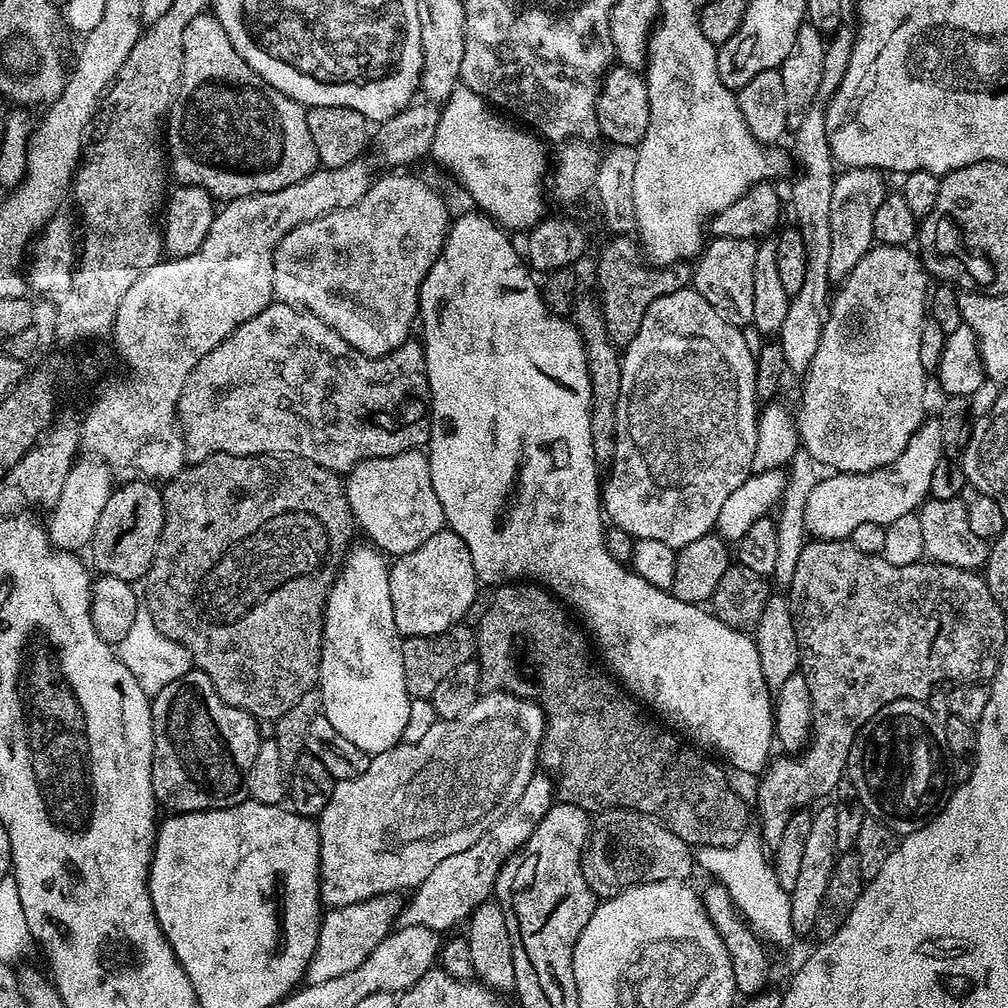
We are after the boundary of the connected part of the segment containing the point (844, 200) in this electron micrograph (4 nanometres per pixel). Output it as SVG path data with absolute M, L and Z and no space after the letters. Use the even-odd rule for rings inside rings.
M849 168L833 179L830 200L829 271L834 282L843 281L874 244L873 218L888 195L885 177L874 168Z

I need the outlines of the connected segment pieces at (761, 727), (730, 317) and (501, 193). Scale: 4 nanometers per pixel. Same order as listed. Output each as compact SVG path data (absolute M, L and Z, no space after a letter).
M460 216L451 221L448 236L444 239L444 250L434 262L434 266L430 266L420 287L418 320L421 325L424 323L422 343L432 418L426 455L430 466L430 482L434 482L434 494L438 494L438 502L442 502L447 527L456 532L462 542L466 542L466 550L470 550L470 562L474 562L474 574L481 585L499 586L509 582L535 582L541 586L546 585L548 591L563 601L581 621L588 620L587 631L590 636L592 631L591 639L594 644L596 639L596 644L600 647L599 659L608 663L607 671L637 701L643 702L653 713L661 712L669 720L669 725L677 724L672 726L681 733L692 732L691 739L697 745L705 744L700 746L721 752L733 764L733 769L759 777L773 755L774 700L770 695L768 683L758 674L755 639L746 632L733 632L730 626L721 623L717 616L706 611L701 605L687 604L674 598L671 591L648 584L631 567L608 556L605 540L606 517L602 511L602 480L596 477L598 469L594 450L590 446L590 378L584 343L575 323L563 315L555 314L546 305L541 285L536 285L535 279L537 280L537 277L512 245L509 233L495 228L484 216Z
M718 236L707 241L694 264L691 283L696 292L702 294L702 298L706 298L706 302L726 318L726 322L737 326L752 323L756 247L752 240Z
M458 86L442 105L438 130L434 130L430 156L431 159L436 159L446 171L453 172L460 179L461 186L472 195L473 202L481 204L486 211L492 212L493 218L498 223L531 226L543 220L546 215L544 190L546 194L545 184L550 172L550 156L548 160L548 152L543 146L545 147L539 135L517 126L511 119L493 110L487 100L474 94L474 90Z

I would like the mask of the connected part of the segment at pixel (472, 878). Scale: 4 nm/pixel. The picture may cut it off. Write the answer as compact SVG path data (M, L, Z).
M537 774L530 778L530 786L522 790L522 798L505 814L490 826L474 842L474 846L466 846L466 850L458 850L458 854L450 854L450 858L442 858L430 874L411 893L412 901L402 908L402 920L405 925L422 926L435 932L445 933L455 920L467 921L472 911L493 895L496 879L502 866L520 847L526 843L530 834L538 826L538 822L548 813L554 803L554 780L551 775Z

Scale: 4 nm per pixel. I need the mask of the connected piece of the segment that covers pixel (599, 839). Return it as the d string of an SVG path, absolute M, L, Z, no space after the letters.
M606 808L591 817L588 842L583 854L580 855L580 865L582 874L592 891L604 894L609 890L632 888L636 884L649 884L663 880L687 881L688 875L692 872L692 852L694 852L693 845L678 838L678 834L674 834L660 821L653 820L650 816L643 816L633 808Z

